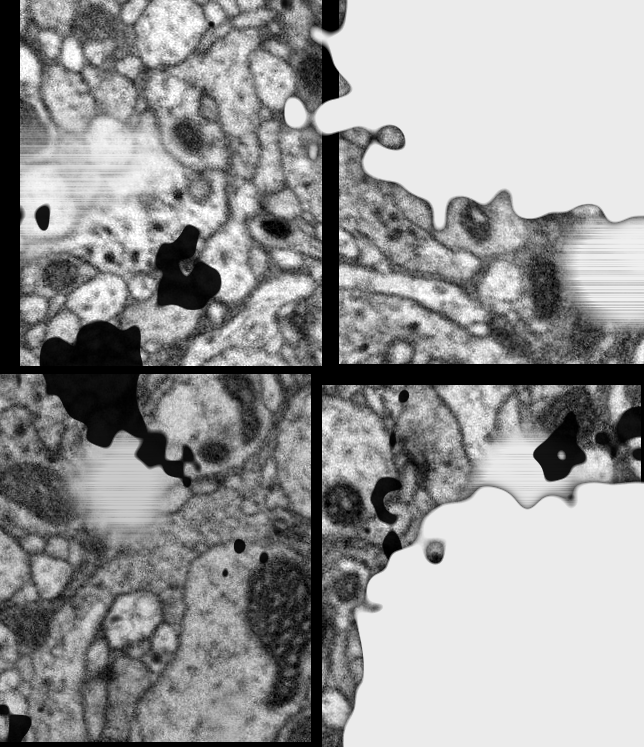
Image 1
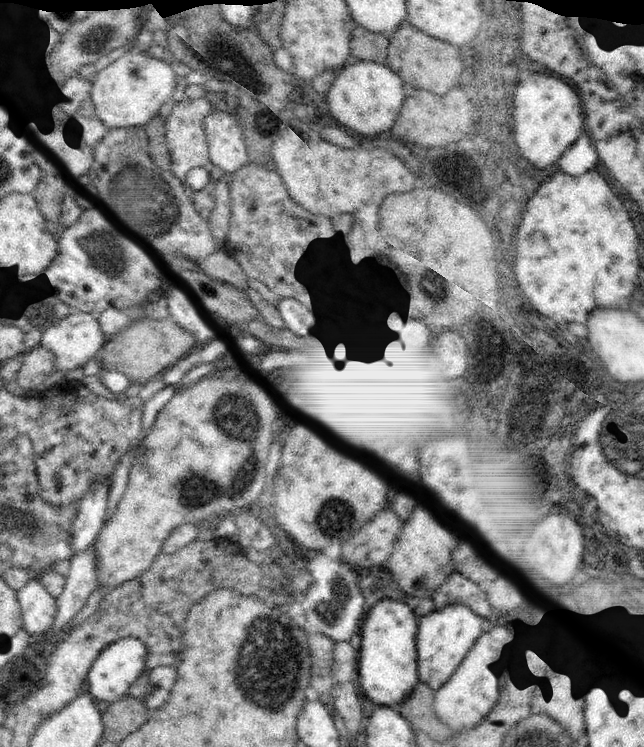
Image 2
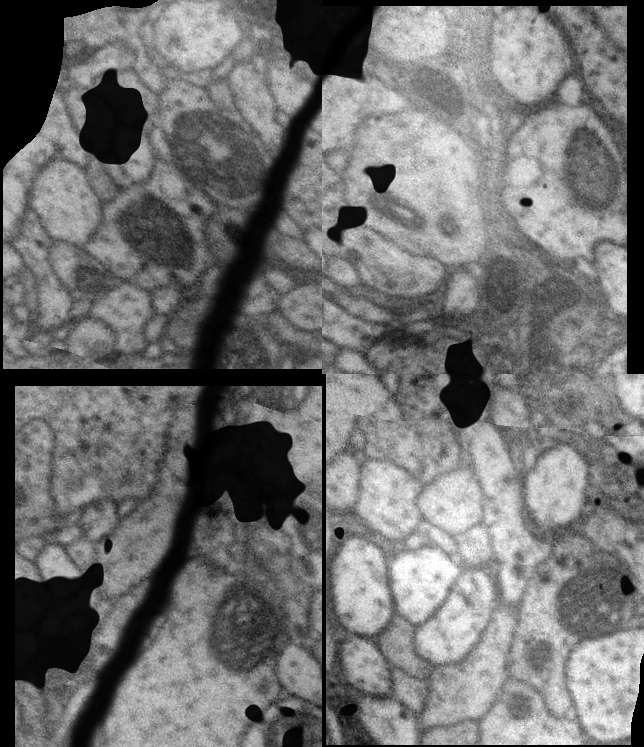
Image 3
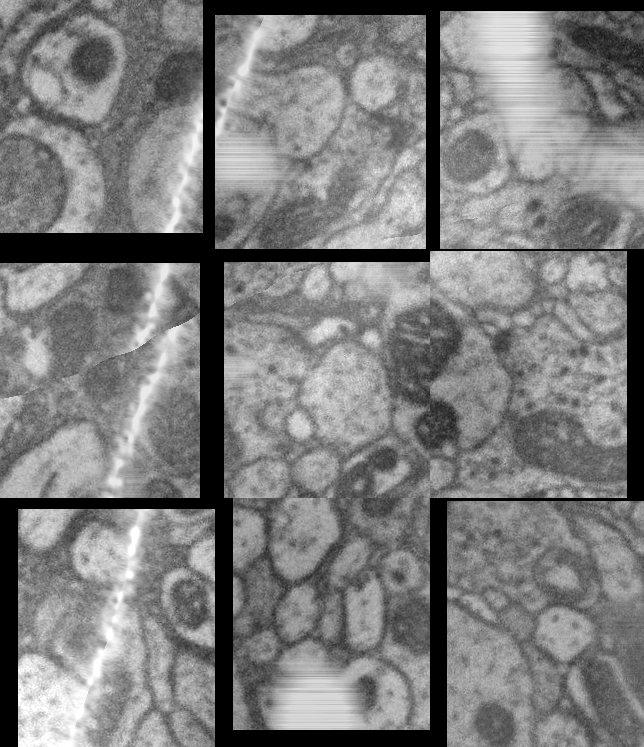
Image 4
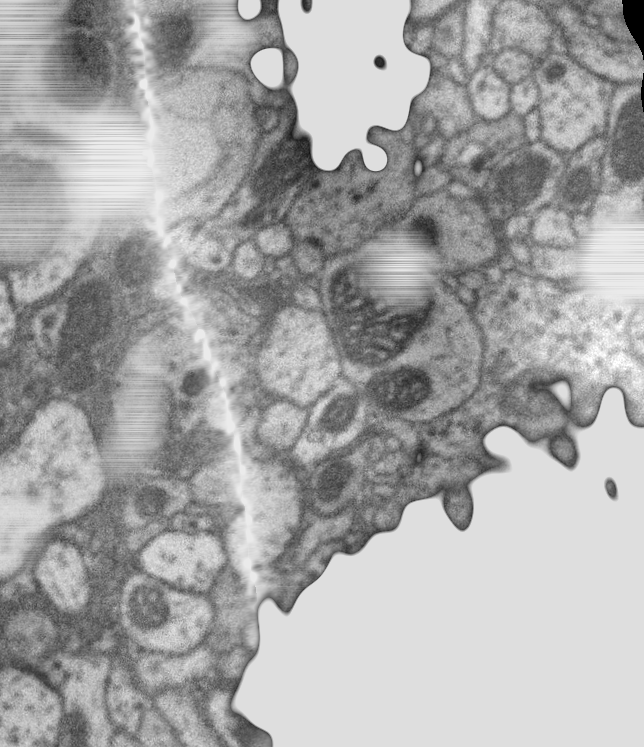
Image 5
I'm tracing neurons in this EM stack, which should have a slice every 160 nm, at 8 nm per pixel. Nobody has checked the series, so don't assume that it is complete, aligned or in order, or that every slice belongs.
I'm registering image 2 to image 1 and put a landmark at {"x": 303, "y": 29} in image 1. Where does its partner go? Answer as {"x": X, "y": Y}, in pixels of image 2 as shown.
{"x": 285, "y": 111}

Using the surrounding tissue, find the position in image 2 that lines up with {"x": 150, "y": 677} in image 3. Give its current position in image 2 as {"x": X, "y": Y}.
{"x": 168, "y": 724}

